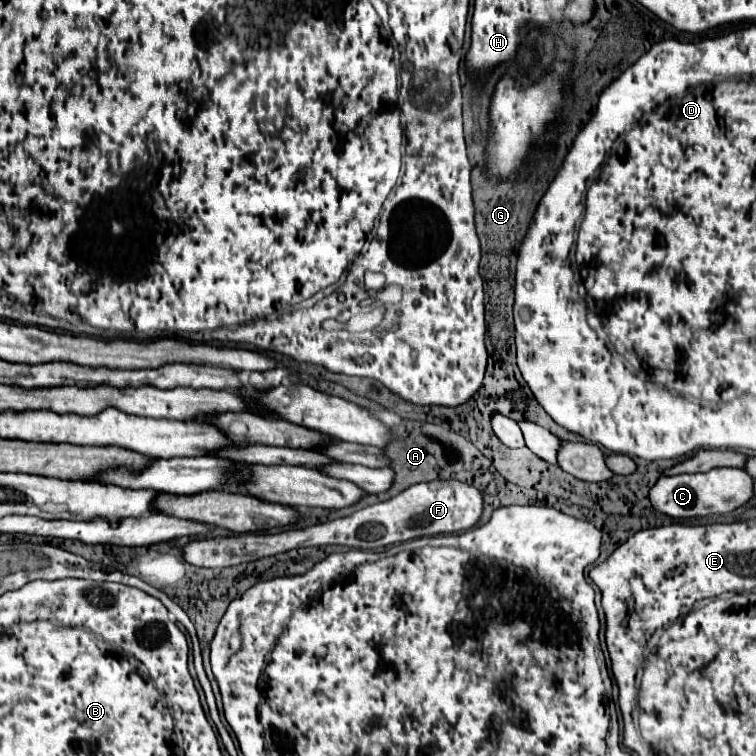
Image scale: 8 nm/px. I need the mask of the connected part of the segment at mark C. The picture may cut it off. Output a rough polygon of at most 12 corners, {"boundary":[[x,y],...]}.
{"boundary":[[745,469],[659,477],[653,507],[675,519],[729,513],[753,497]]}

